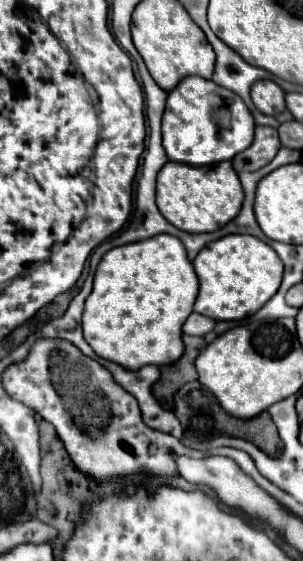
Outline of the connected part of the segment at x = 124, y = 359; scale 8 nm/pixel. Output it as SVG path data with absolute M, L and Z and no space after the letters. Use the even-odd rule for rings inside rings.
M159 234L143 242L133 242L109 250L95 274L93 292L85 302L83 332L89 346L105 360L115 362L127 370L139 370L143 366L167 366L175 364L183 354L181 326L193 312L197 298L197 276L193 264L187 258L183 242L169 234Z

